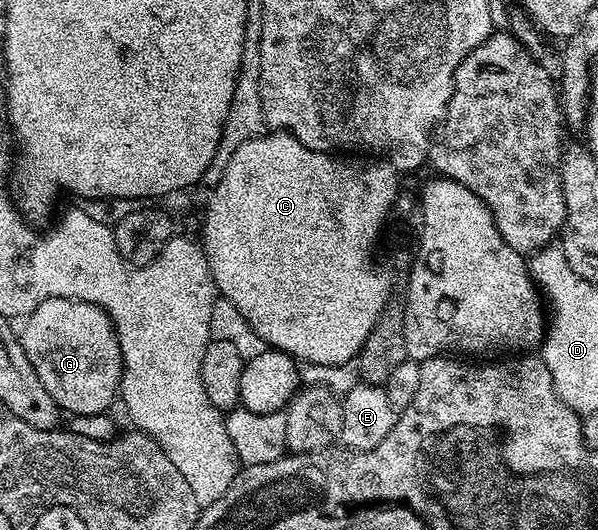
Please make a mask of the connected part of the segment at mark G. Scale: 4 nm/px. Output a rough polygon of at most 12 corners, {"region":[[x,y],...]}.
{"region":[[53,297],[22,346],[59,410],[94,417],[120,393],[109,312]]}

